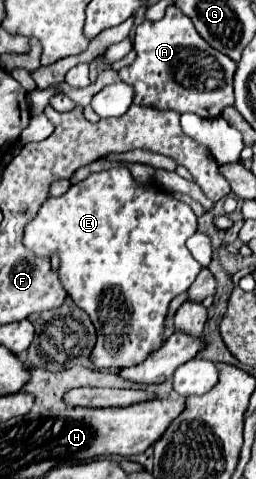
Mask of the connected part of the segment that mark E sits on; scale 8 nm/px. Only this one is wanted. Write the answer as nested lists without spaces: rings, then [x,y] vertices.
[[[112,167],[92,173],[60,197],[48,197],[36,217],[24,227],[22,243],[36,257],[60,257],[60,283],[68,297],[90,315],[98,333],[96,349],[90,353],[92,363],[96,367],[122,369],[142,363],[150,351],[162,345],[160,337],[170,301],[184,293],[202,269],[184,245],[196,233],[196,227],[196,215],[186,203],[174,199],[152,181],[136,183],[126,167]]]

